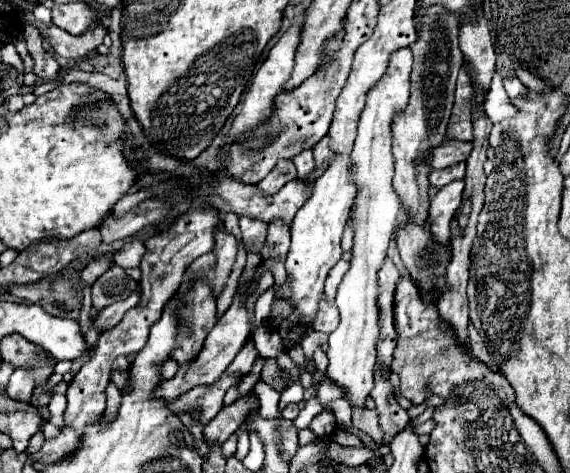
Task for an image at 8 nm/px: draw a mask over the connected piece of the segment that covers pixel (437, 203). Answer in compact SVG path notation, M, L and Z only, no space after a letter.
M454 180L440 188L432 202L430 202L430 216L432 216L432 234L436 236L436 242L444 242L452 236L450 232L450 220L454 218L456 210L462 204L462 192L464 190L464 180Z

